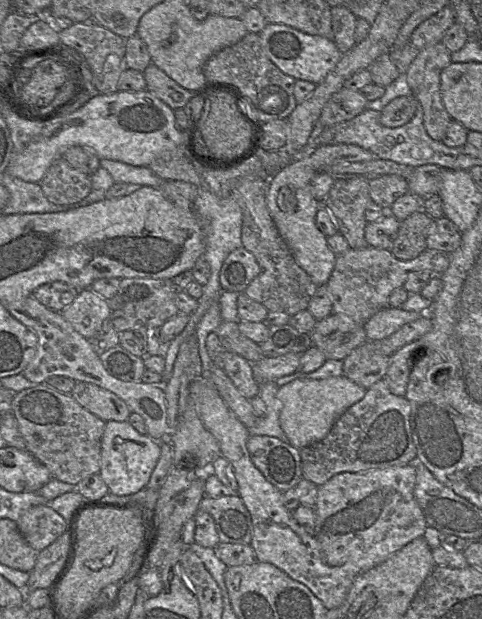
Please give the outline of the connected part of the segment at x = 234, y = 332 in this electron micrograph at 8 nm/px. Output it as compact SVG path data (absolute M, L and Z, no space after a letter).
M222 322L215 331L226 351L239 354L251 363L257 363L265 358L260 345L240 332L239 323Z

